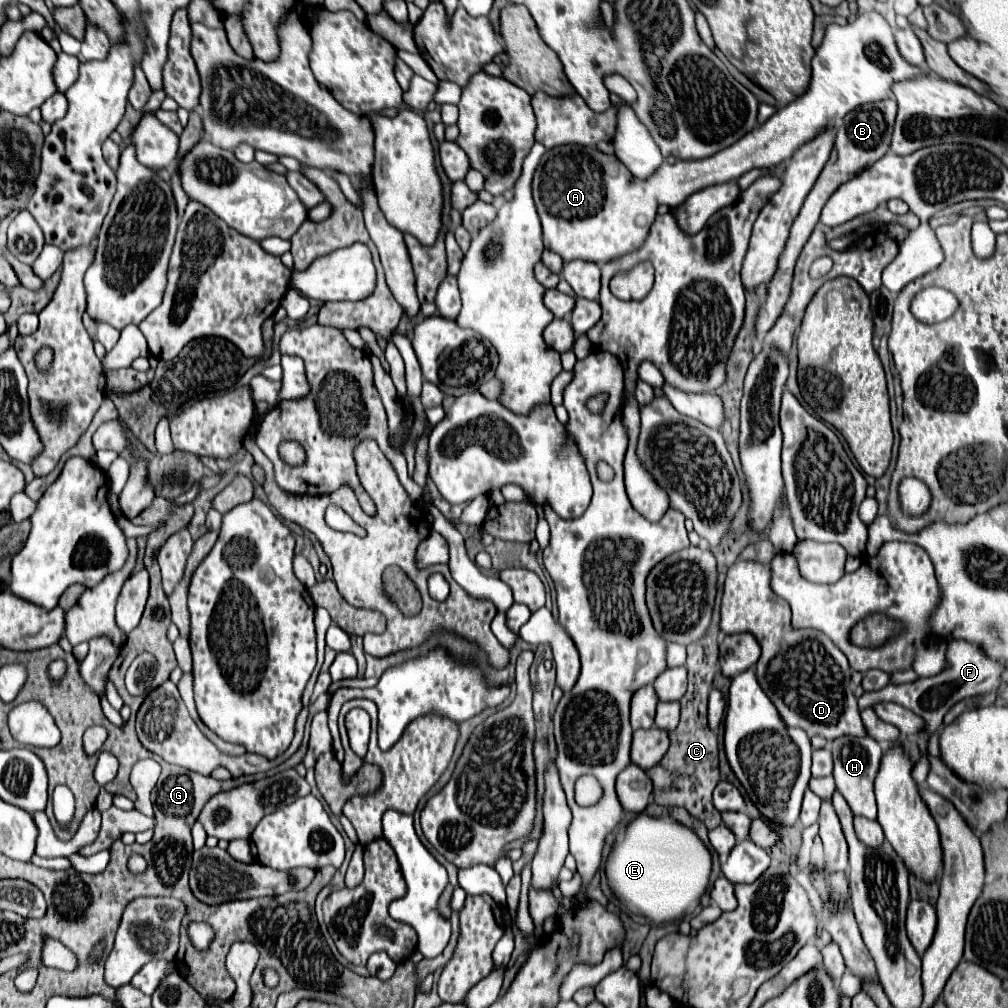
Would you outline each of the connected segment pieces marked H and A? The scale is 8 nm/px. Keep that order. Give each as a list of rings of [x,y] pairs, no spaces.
[[[840,736],[830,742],[830,750],[834,756],[834,780],[838,786],[838,792],[846,798],[852,812],[856,816],[876,818],[876,800],[874,800],[874,778],[880,766],[882,748],[872,740],[870,736]]]
[[[878,12],[860,14],[856,22],[850,22],[846,26],[830,24],[826,28],[826,36],[822,46],[816,50],[816,56],[812,60],[812,80],[800,98],[796,98],[792,104],[778,108],[778,112],[764,122],[762,126],[748,132],[744,138],[740,138],[736,144],[716,152],[710,158],[704,160],[678,160],[676,164],[664,162],[656,174],[652,174],[648,180],[634,180],[634,176],[626,170],[624,164],[614,154],[604,154],[596,146],[582,146],[582,144],[566,144],[560,148],[550,148],[544,152],[532,182],[534,192],[534,204],[542,222],[544,232],[544,248],[560,254],[564,262],[568,260],[588,260],[596,264],[612,262],[616,258],[622,258],[630,252],[636,252],[644,244],[644,236],[648,236],[648,228],[652,228],[652,220],[658,216],[658,206],[666,204],[670,208],[676,208],[682,204],[692,192],[698,192],[712,184],[722,184],[730,180],[738,180],[742,174],[750,172],[752,168],[772,168],[784,160],[790,160],[792,154],[804,146],[804,142],[814,140],[826,130],[832,130],[836,122],[840,122],[850,110],[854,110],[860,104],[876,102],[892,96],[892,84],[900,80],[908,80],[914,76],[926,74],[924,68],[910,66],[902,56],[898,54],[898,48],[894,44],[892,30],[888,22]]]

